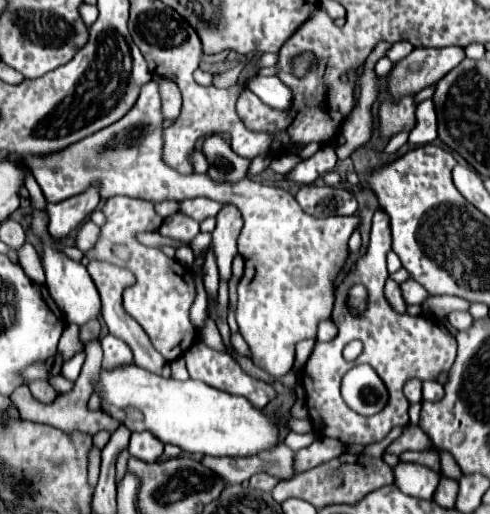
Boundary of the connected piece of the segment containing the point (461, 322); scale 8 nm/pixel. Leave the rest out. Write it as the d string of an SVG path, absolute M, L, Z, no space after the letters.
M453 311L447 315L447 321L451 327L455 327L457 331L465 331L471 327L473 323L473 317L467 313L467 311Z

